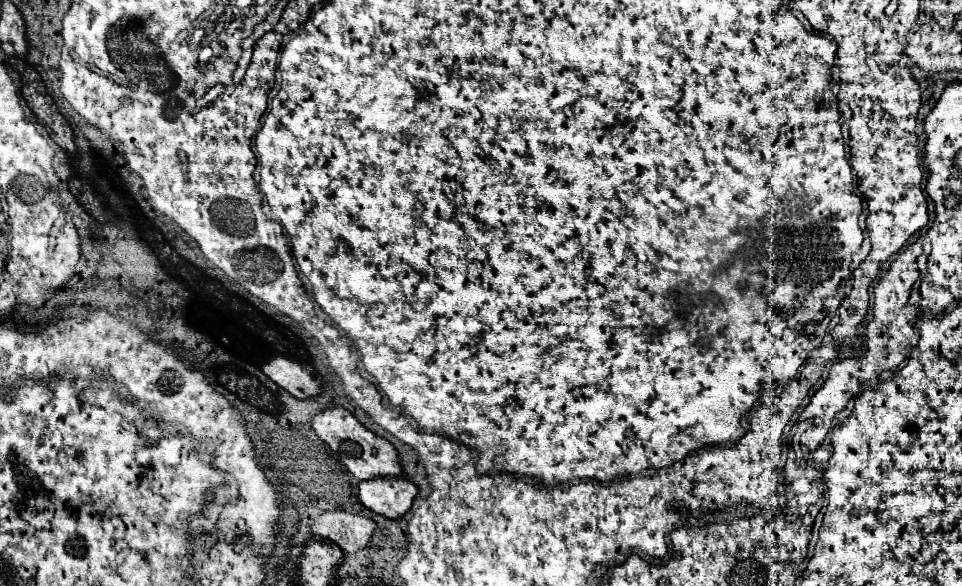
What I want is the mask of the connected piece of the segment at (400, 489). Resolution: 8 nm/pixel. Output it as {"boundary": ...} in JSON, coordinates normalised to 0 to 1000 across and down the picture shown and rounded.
{"boundary":[[[399,812],[372,823],[372,853],[401,884],[416,884],[428,863],[435,833],[416,812]]]}

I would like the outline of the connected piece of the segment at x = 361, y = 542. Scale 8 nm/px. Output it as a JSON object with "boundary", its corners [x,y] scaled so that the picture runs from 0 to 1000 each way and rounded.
{"boundary":[[[343,870],[324,884],[322,908],[328,918],[341,918],[356,942],[370,942],[378,935],[389,908],[389,891],[376,877],[364,877],[360,870]]]}

